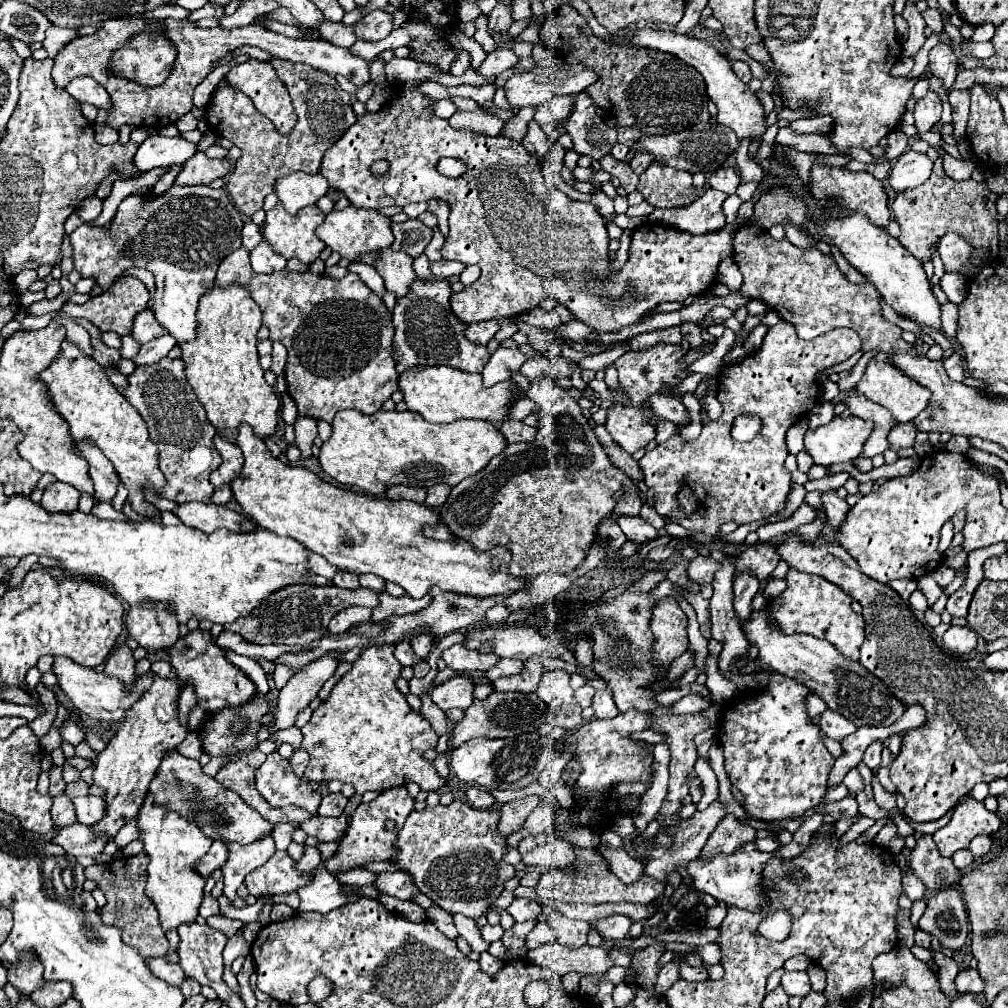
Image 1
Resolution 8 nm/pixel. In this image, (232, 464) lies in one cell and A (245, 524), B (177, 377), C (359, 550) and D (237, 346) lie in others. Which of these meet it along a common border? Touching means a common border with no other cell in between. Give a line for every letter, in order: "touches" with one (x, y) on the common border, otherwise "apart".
A: apart
B: touches (219, 465)
C: touches (242, 464)
D: touches (224, 438)

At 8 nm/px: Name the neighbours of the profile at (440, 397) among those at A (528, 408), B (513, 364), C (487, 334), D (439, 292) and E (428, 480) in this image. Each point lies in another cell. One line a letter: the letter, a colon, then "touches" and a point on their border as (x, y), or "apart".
A: touches (512, 405)
B: touches (491, 385)
C: apart
D: touches (442, 365)
E: touches (449, 421)

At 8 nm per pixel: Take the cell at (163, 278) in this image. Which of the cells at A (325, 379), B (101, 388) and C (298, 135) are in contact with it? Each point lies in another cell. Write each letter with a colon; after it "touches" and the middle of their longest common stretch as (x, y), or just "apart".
A: touches (221, 261)
B: apart
C: touches (233, 202)

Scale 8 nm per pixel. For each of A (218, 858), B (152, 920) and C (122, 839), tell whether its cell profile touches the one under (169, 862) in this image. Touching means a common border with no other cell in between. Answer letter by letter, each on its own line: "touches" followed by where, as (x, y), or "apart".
A: touches (200, 858)
B: touches (148, 896)
C: touches (137, 828)

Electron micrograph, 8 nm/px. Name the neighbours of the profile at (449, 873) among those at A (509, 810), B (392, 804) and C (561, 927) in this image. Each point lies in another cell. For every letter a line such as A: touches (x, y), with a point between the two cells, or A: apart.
A: touches (498, 824)
B: touches (396, 836)
C: apart

